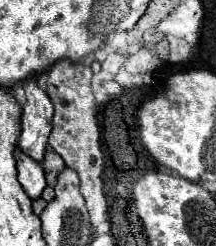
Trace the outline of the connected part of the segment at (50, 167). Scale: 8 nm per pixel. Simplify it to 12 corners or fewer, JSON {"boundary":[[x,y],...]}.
{"boundary":[[45,153],[43,171],[47,185],[55,177],[65,163],[57,153]]}

